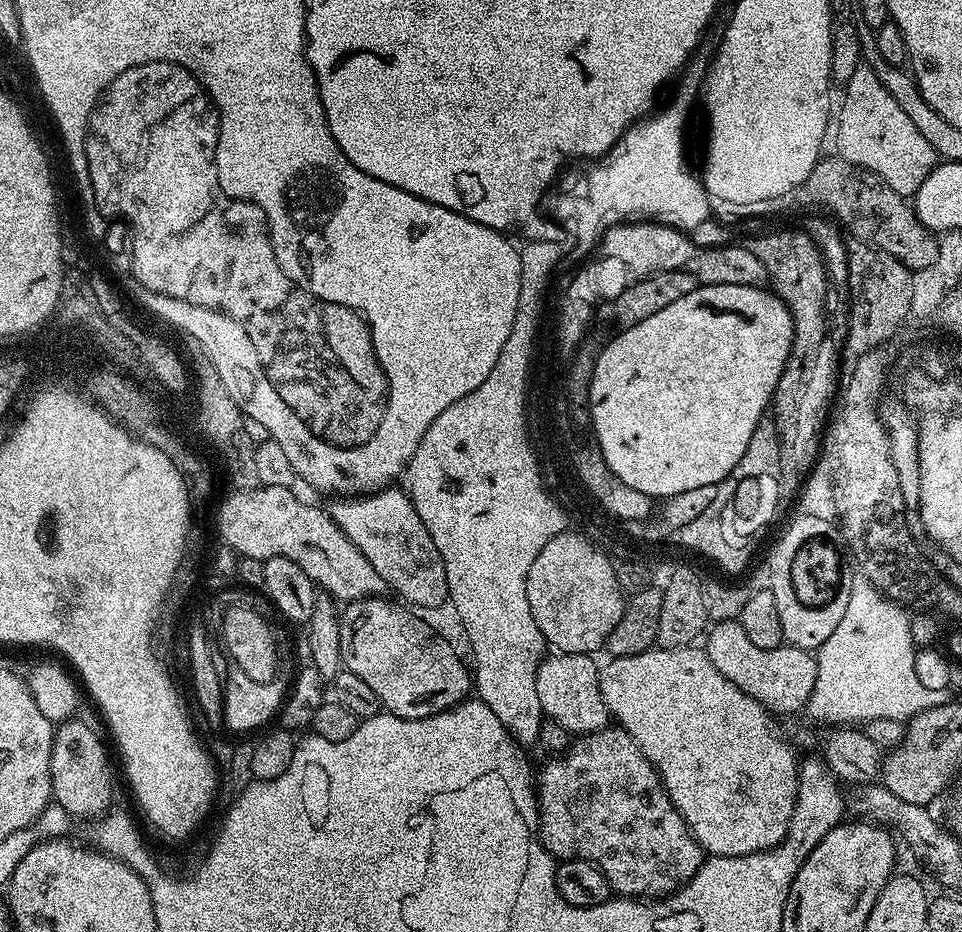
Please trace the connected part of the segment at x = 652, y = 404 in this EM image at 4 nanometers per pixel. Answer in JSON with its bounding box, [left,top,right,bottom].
[587,284,794,498]

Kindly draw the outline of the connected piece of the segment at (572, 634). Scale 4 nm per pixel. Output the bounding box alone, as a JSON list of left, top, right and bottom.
[526,536,620,654]

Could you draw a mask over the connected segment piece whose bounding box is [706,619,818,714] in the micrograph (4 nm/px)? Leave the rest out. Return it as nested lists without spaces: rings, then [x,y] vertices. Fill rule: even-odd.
[[[739,619],[713,623],[707,629],[707,640],[706,651],[710,662],[714,662],[715,668],[718,669],[718,674],[734,682],[738,690],[750,694],[750,698],[754,698],[769,712],[796,712],[807,705],[814,690],[814,682],[818,678],[816,657],[809,649],[781,646],[762,650],[762,646],[754,646],[754,642],[750,642]]]

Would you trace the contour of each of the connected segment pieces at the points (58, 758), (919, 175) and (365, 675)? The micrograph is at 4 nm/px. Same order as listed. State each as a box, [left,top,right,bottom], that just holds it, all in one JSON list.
[[52,718,112,818],[834,63,938,198],[339,596,474,720]]

